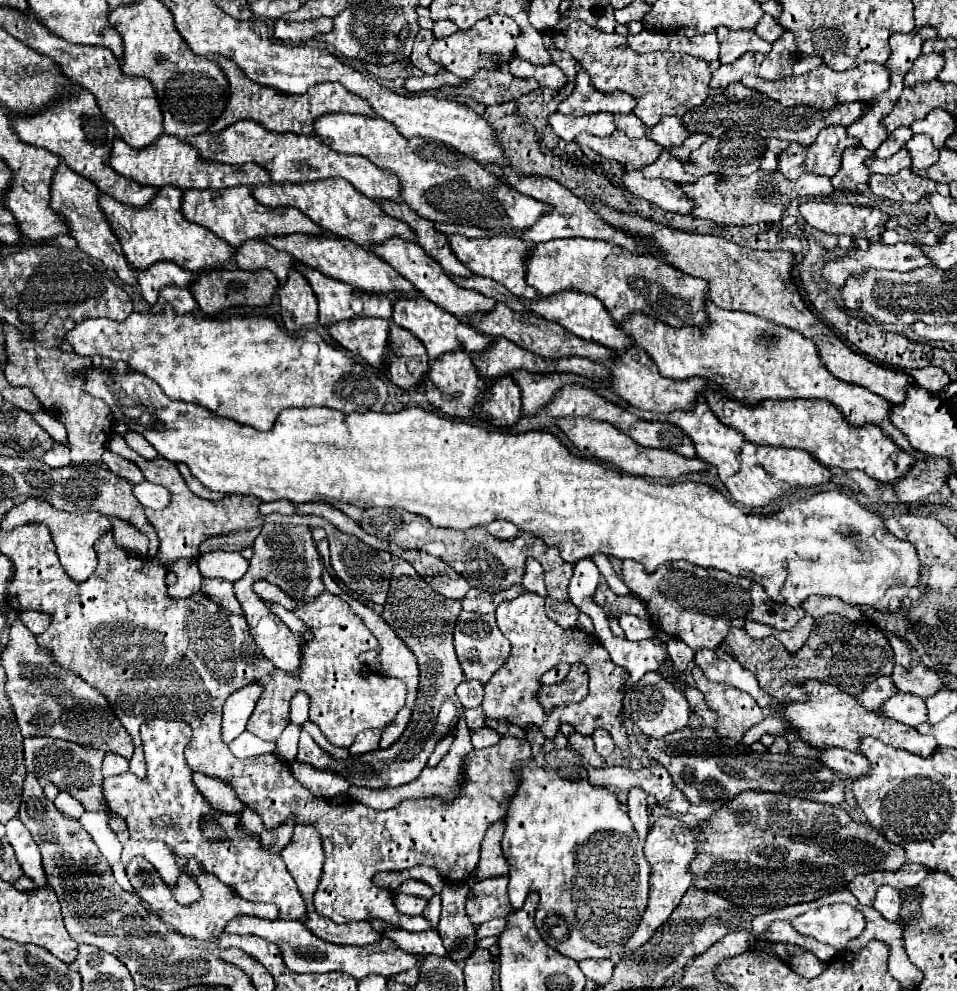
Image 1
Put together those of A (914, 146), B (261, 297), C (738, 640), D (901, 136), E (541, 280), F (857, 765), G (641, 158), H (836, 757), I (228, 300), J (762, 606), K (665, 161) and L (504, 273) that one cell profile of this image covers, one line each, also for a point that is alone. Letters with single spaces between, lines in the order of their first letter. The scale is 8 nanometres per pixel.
A
B I
C
D
E
F H
G
J
K
L

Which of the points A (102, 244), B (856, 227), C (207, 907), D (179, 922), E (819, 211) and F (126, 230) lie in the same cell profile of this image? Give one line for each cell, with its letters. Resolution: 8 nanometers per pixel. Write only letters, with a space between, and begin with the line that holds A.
A
B E
C D
F

